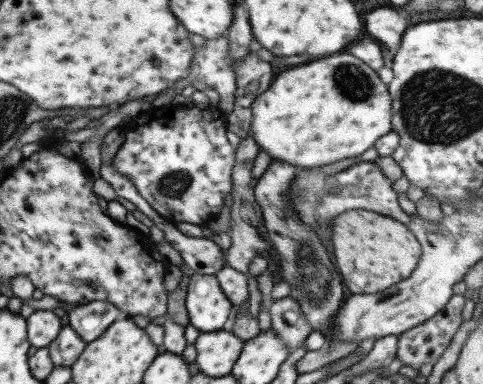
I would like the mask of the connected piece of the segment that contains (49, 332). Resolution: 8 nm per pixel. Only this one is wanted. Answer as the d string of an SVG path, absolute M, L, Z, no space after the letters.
M34 310L25 322L28 343L37 349L47 347L62 327L59 317L51 310Z

